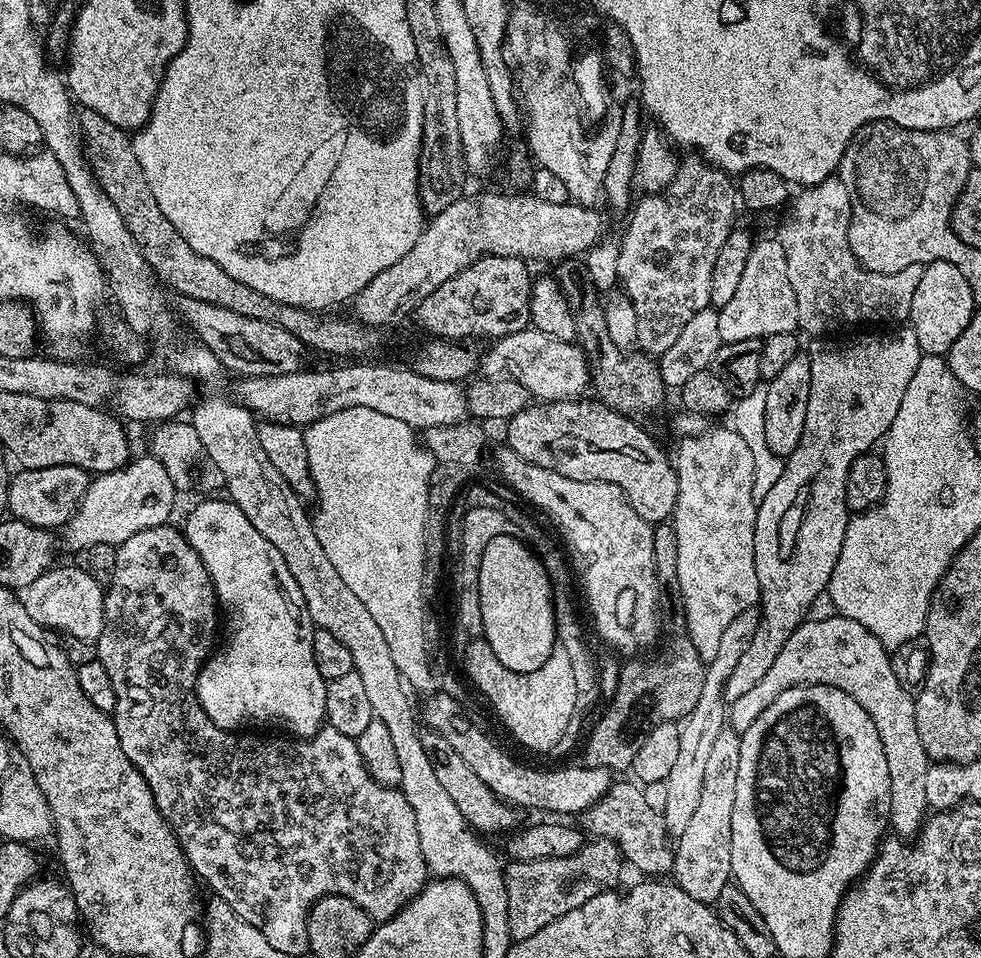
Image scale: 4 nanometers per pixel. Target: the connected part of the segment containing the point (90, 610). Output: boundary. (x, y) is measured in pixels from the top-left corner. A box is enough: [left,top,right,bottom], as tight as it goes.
[23,566,105,642]

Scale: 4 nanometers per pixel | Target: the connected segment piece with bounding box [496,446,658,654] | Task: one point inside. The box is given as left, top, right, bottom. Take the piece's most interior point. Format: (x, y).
(613, 549)

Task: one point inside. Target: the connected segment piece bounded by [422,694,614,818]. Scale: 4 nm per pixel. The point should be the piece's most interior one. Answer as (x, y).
(568, 791)

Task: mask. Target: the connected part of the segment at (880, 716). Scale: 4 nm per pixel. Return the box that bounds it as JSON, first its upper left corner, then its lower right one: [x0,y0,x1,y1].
[726,614,930,838]

